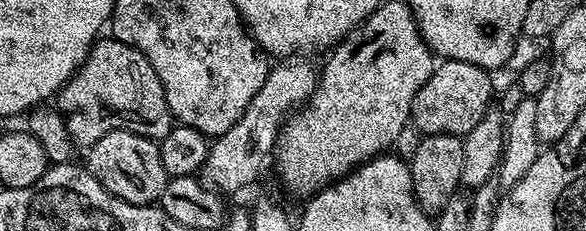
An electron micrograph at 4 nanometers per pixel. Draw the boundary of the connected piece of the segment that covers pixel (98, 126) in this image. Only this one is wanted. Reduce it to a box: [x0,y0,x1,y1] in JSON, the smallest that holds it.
[56,36,176,148]

